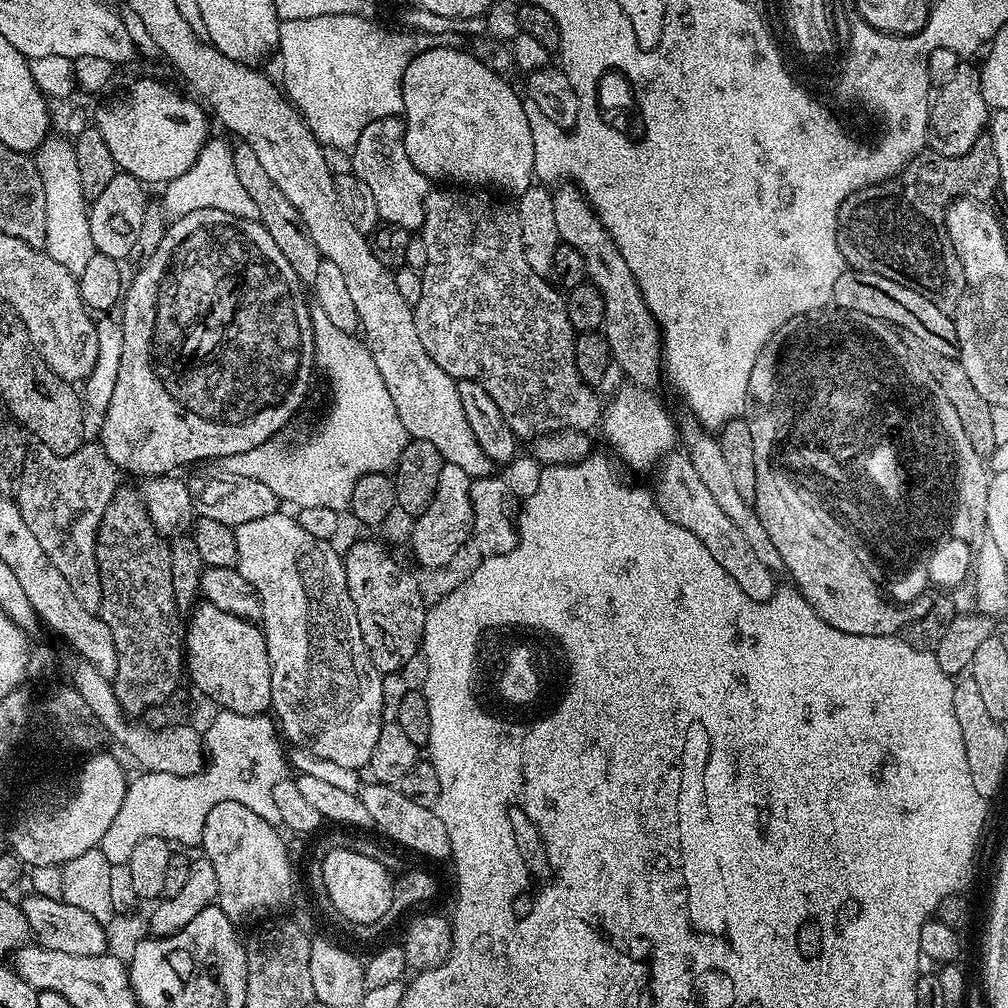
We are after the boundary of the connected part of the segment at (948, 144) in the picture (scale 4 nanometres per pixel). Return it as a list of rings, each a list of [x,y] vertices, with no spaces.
[[[960,62],[960,65],[952,72],[952,77],[940,88],[940,93],[935,93],[928,110],[928,143],[927,147],[938,154],[964,152],[971,148],[973,141],[978,138],[981,126],[986,126],[990,120],[990,109],[986,98],[982,98],[982,82],[980,81],[980,68],[972,62]]]

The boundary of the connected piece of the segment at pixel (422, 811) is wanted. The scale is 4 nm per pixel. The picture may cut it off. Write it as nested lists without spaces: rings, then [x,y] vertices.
[[[375,782],[363,785],[362,799],[366,810],[370,810],[372,824],[380,827],[393,845],[409,853],[412,851],[420,856],[429,856],[432,860],[447,861],[451,857],[450,834],[446,832],[446,826],[442,826],[442,818],[438,818],[438,814],[432,808],[418,806],[418,802],[410,802],[410,798],[406,798],[406,794],[402,794],[399,787]]]

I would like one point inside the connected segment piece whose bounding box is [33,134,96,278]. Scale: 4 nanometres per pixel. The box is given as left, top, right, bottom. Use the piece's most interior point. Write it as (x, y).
(68, 241)

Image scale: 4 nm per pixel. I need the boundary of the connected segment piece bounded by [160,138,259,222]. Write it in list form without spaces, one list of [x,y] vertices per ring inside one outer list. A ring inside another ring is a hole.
[[[208,139],[192,168],[165,185],[160,205],[167,221],[177,220],[186,214],[192,214],[194,210],[202,209],[222,210],[234,214],[235,217],[246,217],[248,220],[259,219],[258,206],[255,205],[254,198],[243,189],[234,169],[232,149],[231,143],[228,144],[224,140]]]

